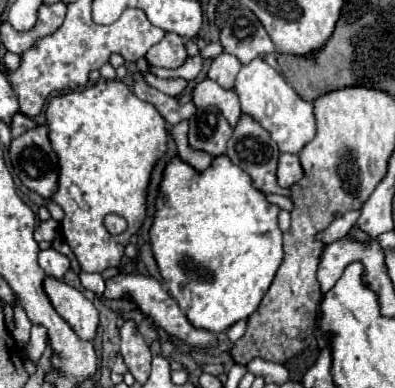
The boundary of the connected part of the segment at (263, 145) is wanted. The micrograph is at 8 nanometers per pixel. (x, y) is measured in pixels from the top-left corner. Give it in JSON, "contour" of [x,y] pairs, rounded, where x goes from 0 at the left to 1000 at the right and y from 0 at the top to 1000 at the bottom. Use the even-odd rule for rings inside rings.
{"contour":[[[610,294],[600,325],[590,330],[590,351],[575,366],[575,402],[585,407],[590,423],[600,423],[605,433],[615,433],[635,459],[646,485],[656,485],[661,495],[686,495],[686,500],[716,500],[732,505],[737,490],[716,485],[701,474],[701,418],[706,418],[706,381],[696,376],[696,361],[686,356],[686,345],[676,345],[676,335],[666,335],[666,325],[656,325],[656,314],[646,314],[646,304],[635,304],[630,294]]]}

